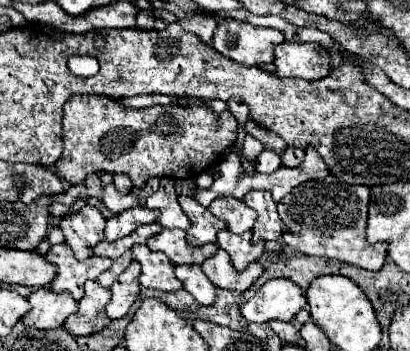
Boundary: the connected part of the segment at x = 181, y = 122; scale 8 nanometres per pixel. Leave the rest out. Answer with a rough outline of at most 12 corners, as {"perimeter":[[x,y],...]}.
{"perimeter":[[65,103],[57,175],[195,179],[237,141],[207,105]]}

